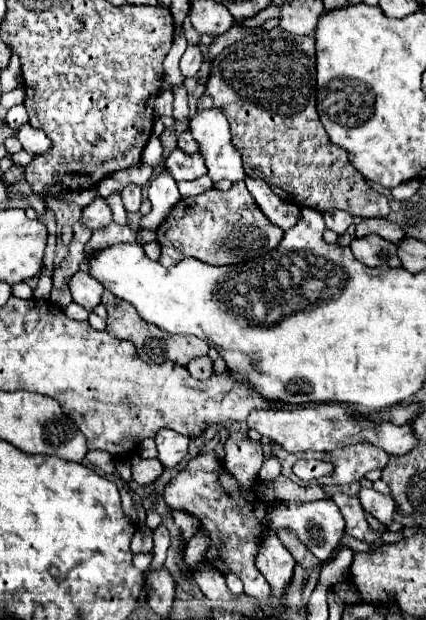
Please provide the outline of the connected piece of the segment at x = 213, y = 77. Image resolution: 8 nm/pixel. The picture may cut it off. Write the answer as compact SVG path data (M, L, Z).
M283 28L261 30L251 34L231 46L227 46L213 62L207 80L205 94L199 98L197 108L223 108L229 124L233 146L241 152L245 174L249 178L261 178L269 184L275 194L297 206L307 206L319 212L345 210L351 216L361 218L387 218L389 200L375 192L359 172L347 162L347 154L335 146L319 120L317 114L317 86L315 86L315 38L313 36L293 36Z

